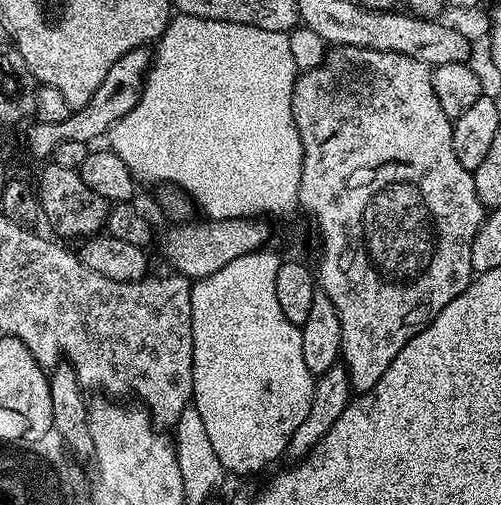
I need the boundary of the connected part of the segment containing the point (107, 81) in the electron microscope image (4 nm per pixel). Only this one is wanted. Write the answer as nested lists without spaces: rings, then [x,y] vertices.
[[[143,46],[133,48],[128,54],[121,58],[110,67],[110,72],[104,74],[104,82],[96,90],[96,94],[90,96],[84,106],[73,109],[64,122],[44,122],[43,124],[35,123],[34,128],[26,132],[26,148],[34,156],[49,157],[60,146],[60,142],[84,142],[93,145],[94,140],[98,140],[107,135],[136,102],[140,102],[142,97],[142,86],[146,83],[146,73],[150,71],[152,63],[152,52],[149,47]]]

